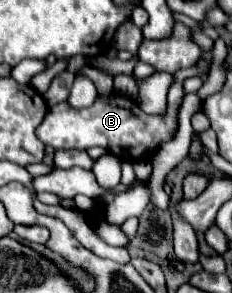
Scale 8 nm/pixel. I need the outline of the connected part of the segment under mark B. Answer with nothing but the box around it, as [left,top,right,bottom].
[37,66,203,158]

